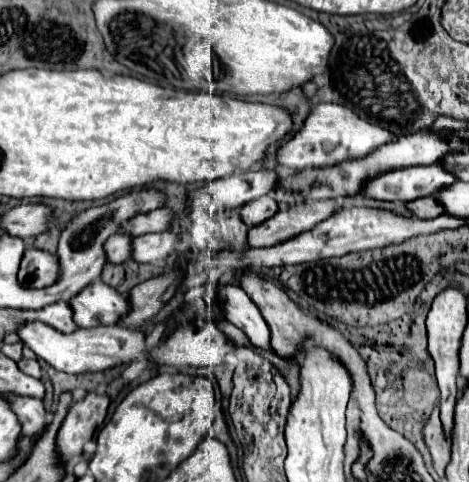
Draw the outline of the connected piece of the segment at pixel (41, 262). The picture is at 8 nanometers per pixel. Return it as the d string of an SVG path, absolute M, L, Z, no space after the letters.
M28 248L20 272L18 272L18 282L26 288L46 288L54 284L58 278L58 260L56 256L50 256L48 252Z

